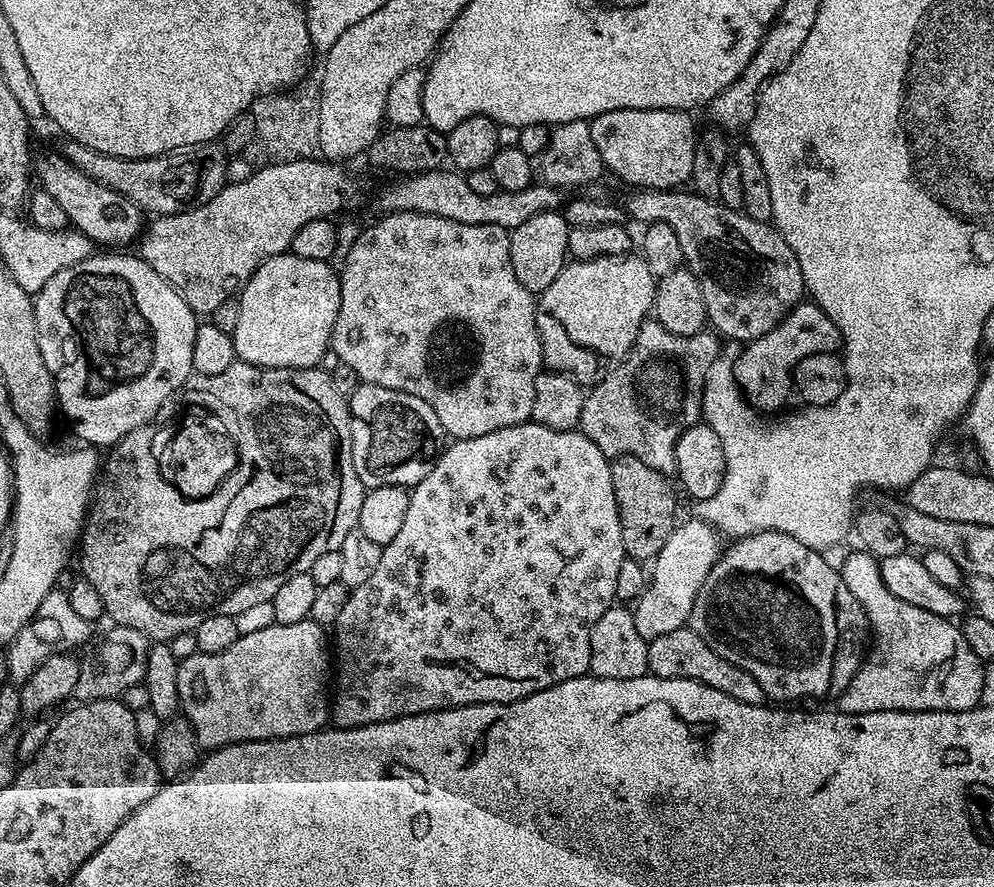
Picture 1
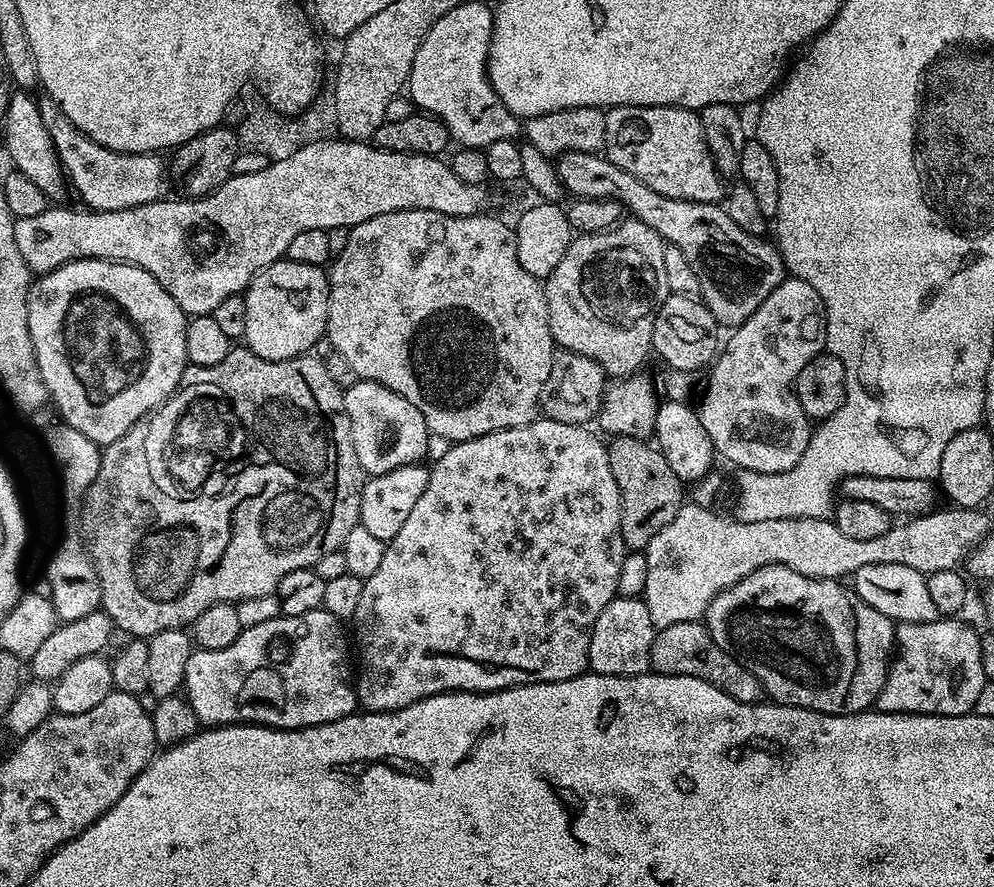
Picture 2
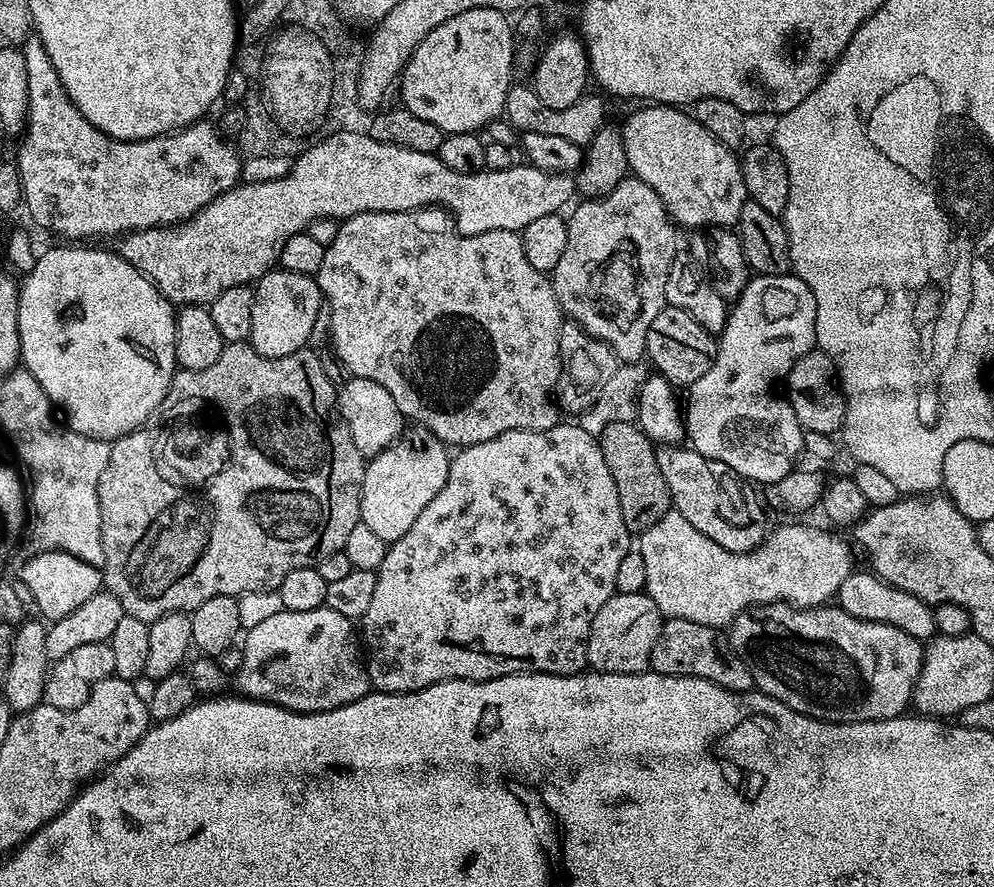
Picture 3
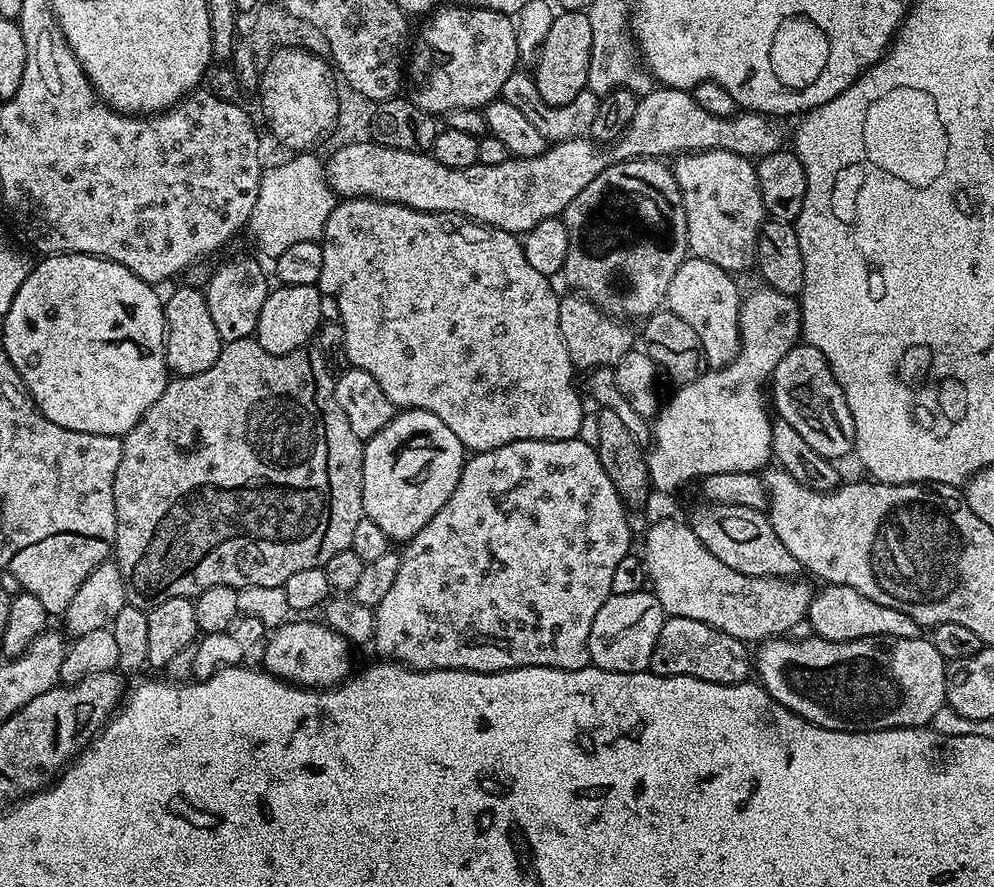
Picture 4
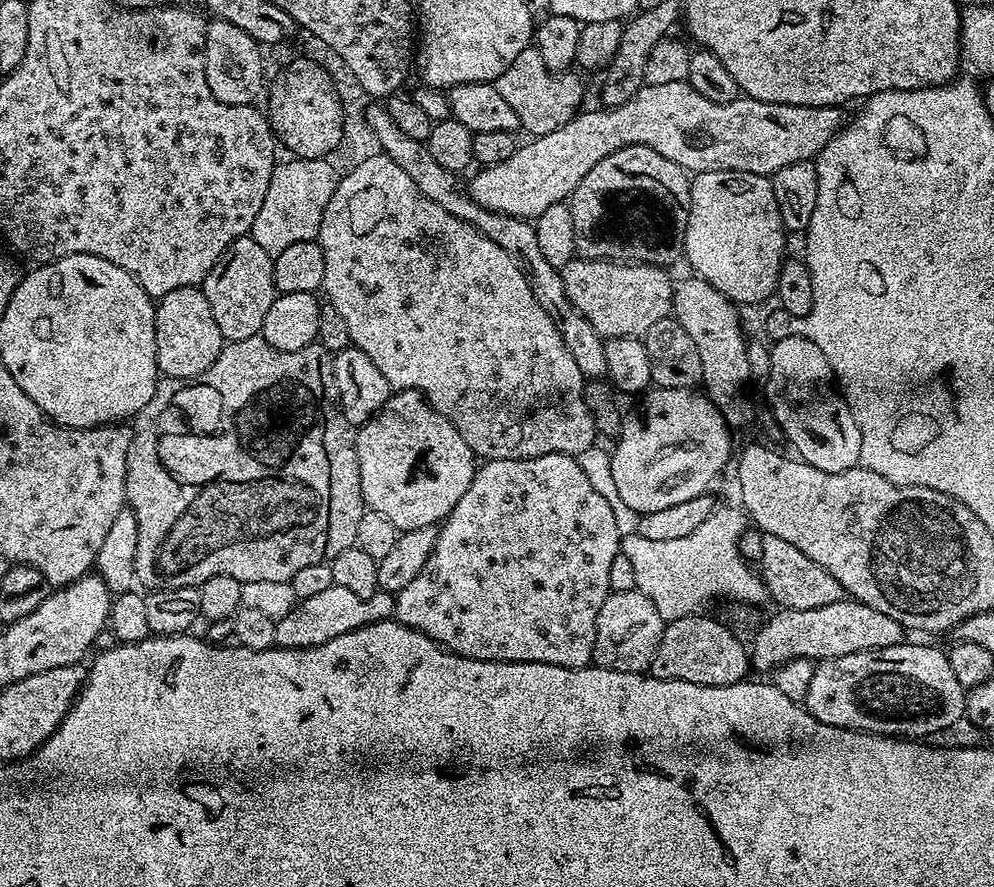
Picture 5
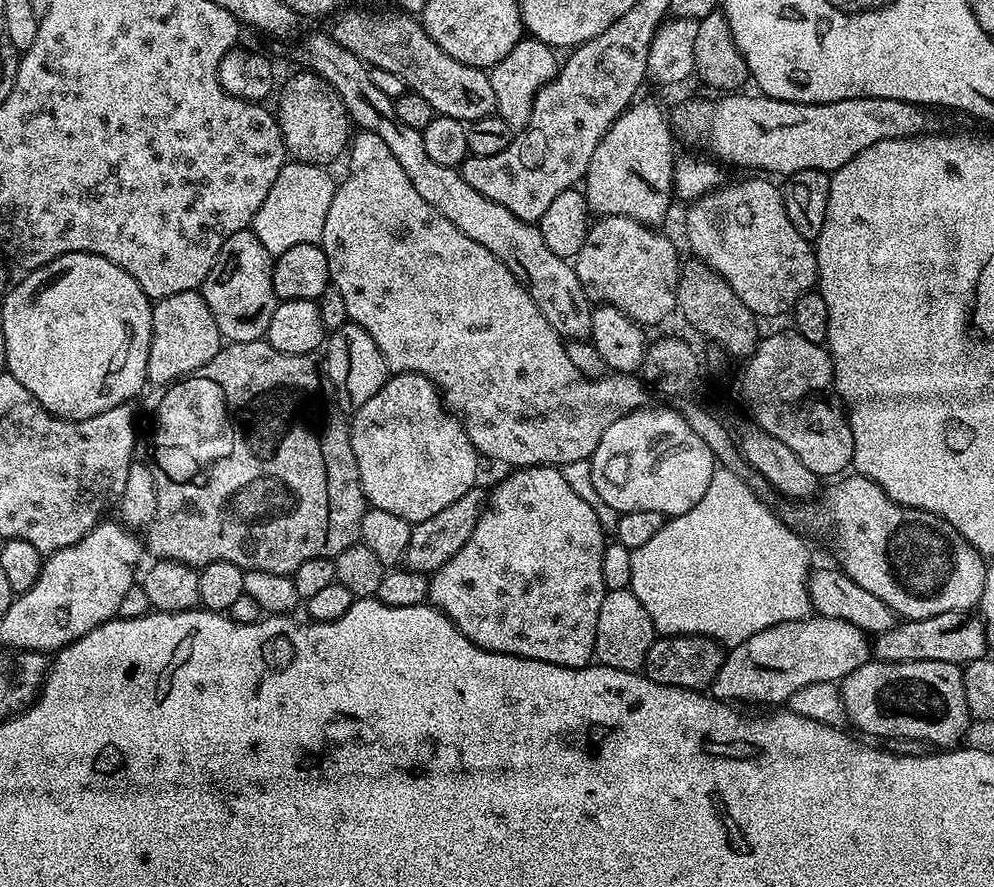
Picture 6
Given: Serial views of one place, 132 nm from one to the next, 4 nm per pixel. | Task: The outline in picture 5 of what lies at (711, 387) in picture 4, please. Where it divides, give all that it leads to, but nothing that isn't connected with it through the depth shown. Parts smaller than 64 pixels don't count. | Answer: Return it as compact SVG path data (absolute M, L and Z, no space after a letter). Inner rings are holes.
M652 386L639 397L639 400L640 405L632 413L630 411L627 413L624 425L620 428L620 434L614 440L616 449L612 448L610 452L614 481L616 486L618 486L618 493L622 497L622 500L632 510L643 514L645 512L653 512L654 510L662 510L669 506L678 506L678 502L690 502L690 498L698 498L699 496L705 495L709 491L708 487L711 486L712 479L727 466L728 459L731 456L733 459L734 456L734 448L732 452L733 433L730 431L728 423L725 422L724 415L713 406L711 400L708 399L703 391L690 388L658 388Z

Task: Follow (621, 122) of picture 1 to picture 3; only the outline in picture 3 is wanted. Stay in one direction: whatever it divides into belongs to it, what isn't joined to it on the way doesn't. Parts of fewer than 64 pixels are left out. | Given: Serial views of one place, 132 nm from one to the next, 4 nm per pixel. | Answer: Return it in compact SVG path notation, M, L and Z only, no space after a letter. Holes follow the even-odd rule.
M640 106L636 113L629 118L625 124L622 124L620 133L622 134L622 142L626 146L626 158L628 159L628 171L631 175L638 177L642 182L646 182L646 186L650 186L650 190L654 190L662 198L664 208L672 217L677 225L685 224L688 228L696 228L692 230L711 230L713 228L728 228L735 225L742 214L742 206L748 198L748 191L742 182L742 170L740 169L740 161L737 153L733 149L727 148L722 142L718 142L718 138L714 138L714 134L710 134L710 130L706 130L706 126L702 126L702 122L696 120L695 115L688 116L683 107L680 106Z

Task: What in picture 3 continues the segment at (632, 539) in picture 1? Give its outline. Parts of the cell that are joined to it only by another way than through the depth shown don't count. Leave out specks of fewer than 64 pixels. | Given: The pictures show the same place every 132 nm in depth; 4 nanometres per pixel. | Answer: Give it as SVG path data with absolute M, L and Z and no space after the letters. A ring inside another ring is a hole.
M630 421L611 423L598 439L602 458L606 458L606 467L614 478L614 486L618 486L622 522L626 522L629 533L642 533L654 526L658 518L673 511L670 486L666 486L666 478L662 478L662 470L658 470L657 445L639 426Z

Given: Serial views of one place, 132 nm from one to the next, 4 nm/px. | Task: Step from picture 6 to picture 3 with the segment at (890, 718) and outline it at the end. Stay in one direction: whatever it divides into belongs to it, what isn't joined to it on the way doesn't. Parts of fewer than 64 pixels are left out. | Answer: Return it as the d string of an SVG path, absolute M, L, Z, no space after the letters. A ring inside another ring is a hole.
M779 602L775 604L760 604L757 608L749 608L748 611L740 613L732 621L726 635L733 650L742 658L742 662L746 662L746 666L750 666L753 685L759 691L763 692L765 696L774 697L778 702L782 702L802 714L813 716L815 720L828 720L832 724L889 720L895 716L905 715L912 704L912 693L916 691L916 683L920 677L922 662L924 661L925 645L921 641L914 639L910 634L906 634L906 630L898 630L898 626L890 626L882 622L870 622L869 620L854 618L850 614L846 614L846 610L842 610L838 606L795 608L793 604L781 604Z

